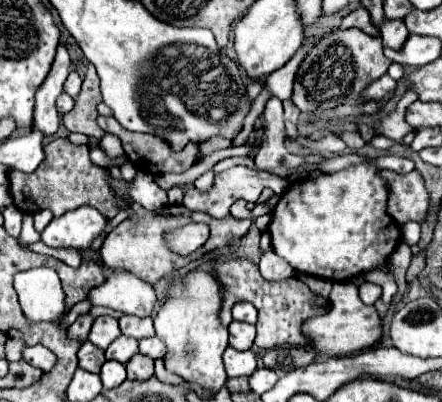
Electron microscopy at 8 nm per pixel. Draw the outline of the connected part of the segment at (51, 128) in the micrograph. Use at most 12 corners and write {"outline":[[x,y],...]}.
{"outline":[[60,45],[48,77],[36,91],[32,129],[58,131],[56,100],[70,57]]}

